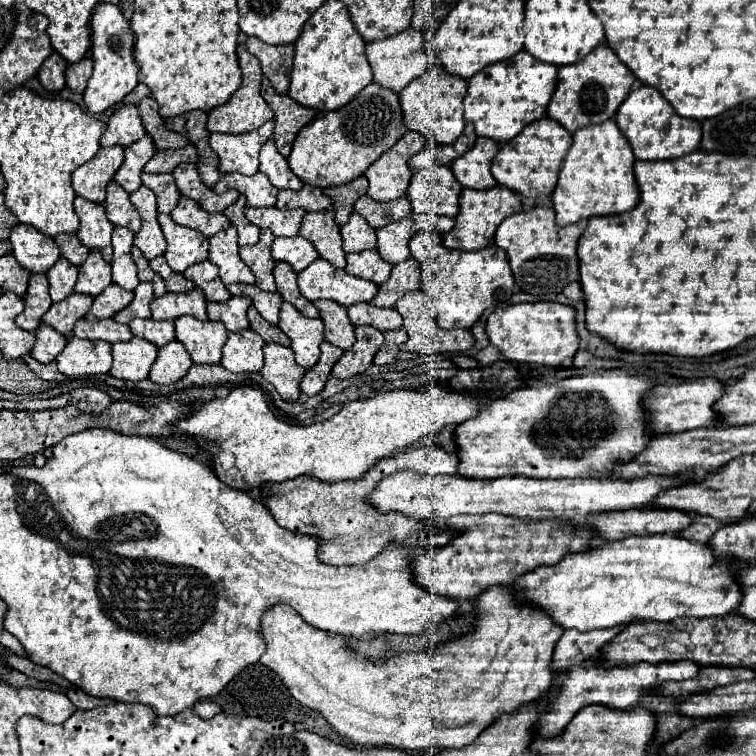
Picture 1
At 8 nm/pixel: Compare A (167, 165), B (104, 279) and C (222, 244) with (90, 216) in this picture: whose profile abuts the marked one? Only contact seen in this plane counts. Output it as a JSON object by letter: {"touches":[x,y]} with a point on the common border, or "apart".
{"A":"apart","B":{"touches":[101,254]},"C":"apart"}

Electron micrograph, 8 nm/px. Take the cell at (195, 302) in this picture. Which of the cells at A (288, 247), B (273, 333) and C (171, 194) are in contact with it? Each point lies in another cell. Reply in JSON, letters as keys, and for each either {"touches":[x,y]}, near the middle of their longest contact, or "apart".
{"A":"apart","B":"apart","C":"apart"}

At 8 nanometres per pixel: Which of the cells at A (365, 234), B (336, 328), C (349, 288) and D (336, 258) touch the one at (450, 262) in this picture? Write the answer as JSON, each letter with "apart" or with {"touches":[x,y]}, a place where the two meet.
{"A":"apart","B":"apart","C":"apart","D":"apart"}

